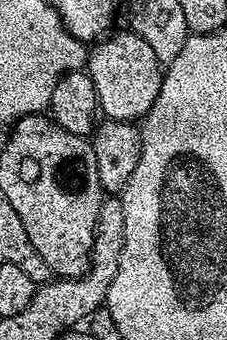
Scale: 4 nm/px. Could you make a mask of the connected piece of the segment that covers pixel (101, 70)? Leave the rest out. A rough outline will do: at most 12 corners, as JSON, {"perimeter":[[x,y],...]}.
{"perimeter":[[139,33],[89,50],[99,110],[137,122],[160,95],[164,65]]}

